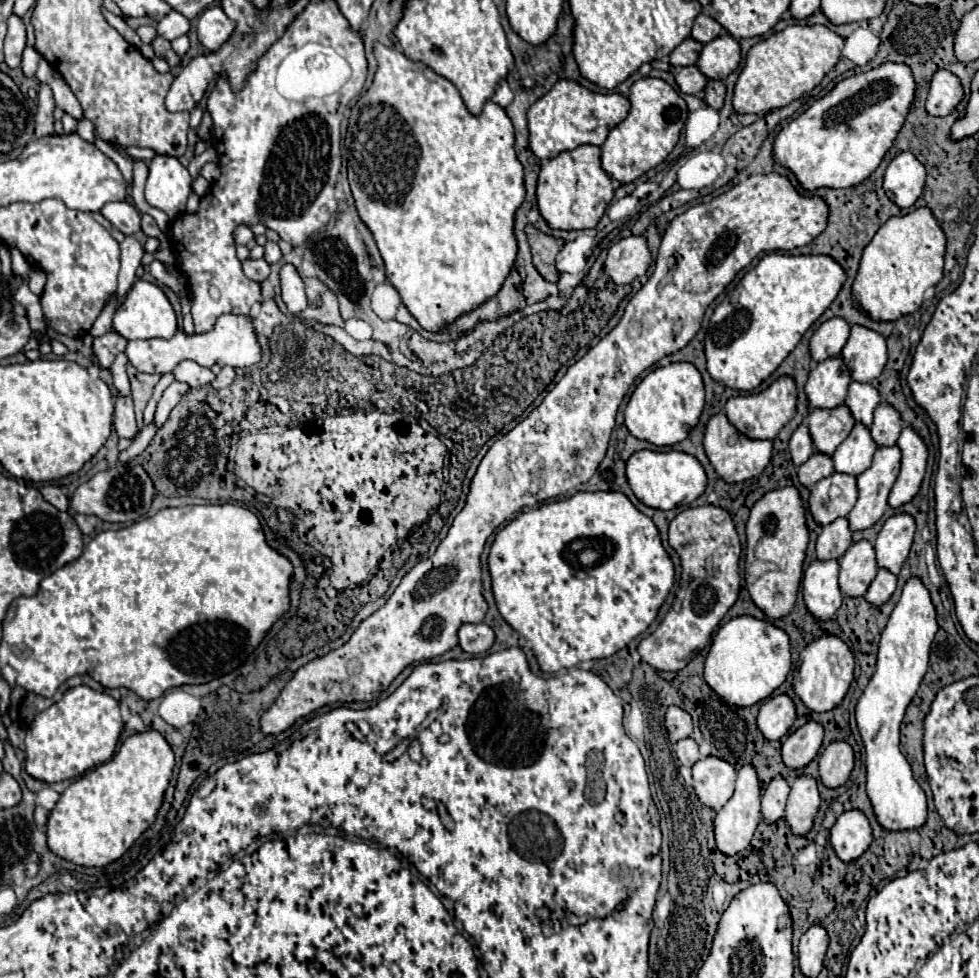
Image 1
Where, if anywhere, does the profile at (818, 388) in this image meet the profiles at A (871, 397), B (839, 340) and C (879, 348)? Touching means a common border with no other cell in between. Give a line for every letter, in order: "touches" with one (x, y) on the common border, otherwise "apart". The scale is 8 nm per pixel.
A: touches (847, 392)
B: touches (826, 359)
C: touches (846, 366)

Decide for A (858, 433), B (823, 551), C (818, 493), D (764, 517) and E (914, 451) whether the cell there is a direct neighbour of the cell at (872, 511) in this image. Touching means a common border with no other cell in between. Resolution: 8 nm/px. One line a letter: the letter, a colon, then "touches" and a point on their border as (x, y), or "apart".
A: touches (870, 465)
B: touches (848, 525)
C: touches (856, 499)
D: apart
E: touches (898, 472)

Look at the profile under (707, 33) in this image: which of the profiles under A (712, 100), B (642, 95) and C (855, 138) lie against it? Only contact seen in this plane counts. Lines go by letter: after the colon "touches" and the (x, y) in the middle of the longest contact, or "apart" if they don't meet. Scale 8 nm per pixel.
A: apart
B: apart
C: apart

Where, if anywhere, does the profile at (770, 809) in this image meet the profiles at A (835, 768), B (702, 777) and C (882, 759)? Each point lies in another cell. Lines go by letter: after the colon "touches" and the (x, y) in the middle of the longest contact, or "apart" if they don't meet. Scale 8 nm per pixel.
A: apart
B: apart
C: apart

